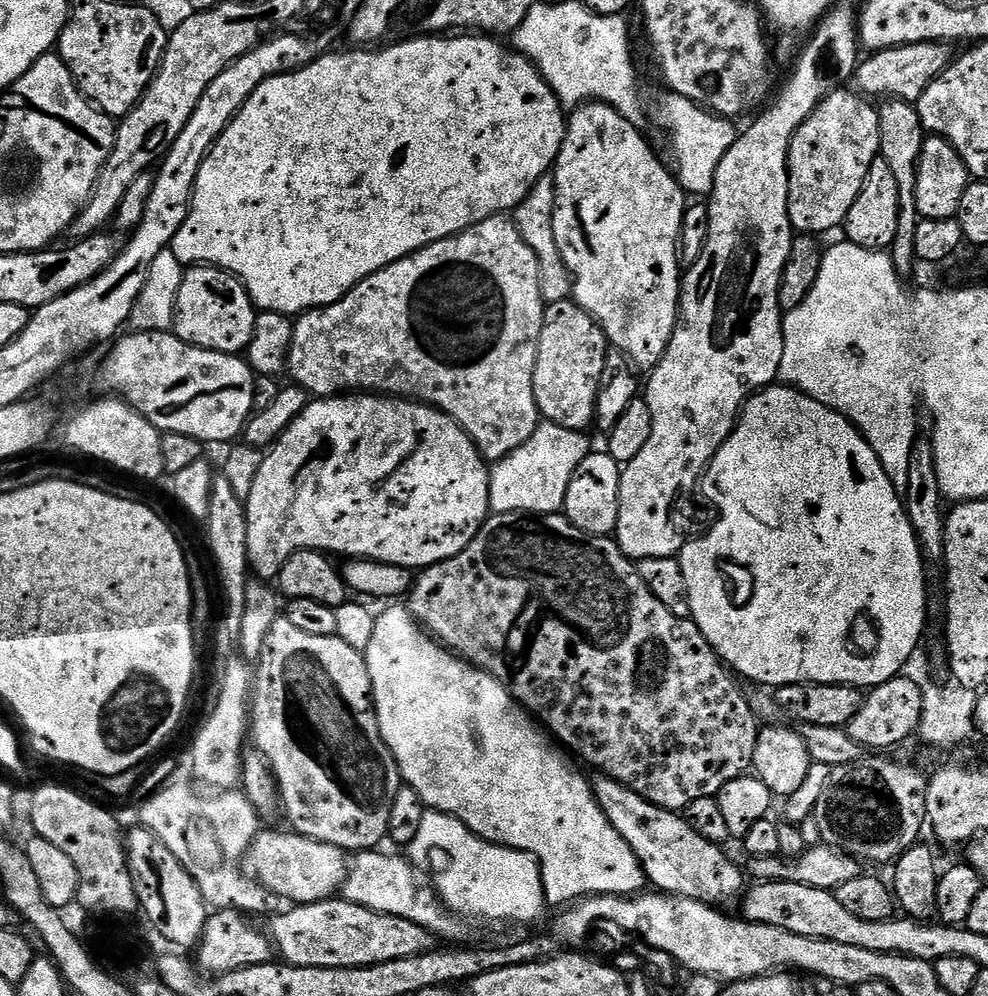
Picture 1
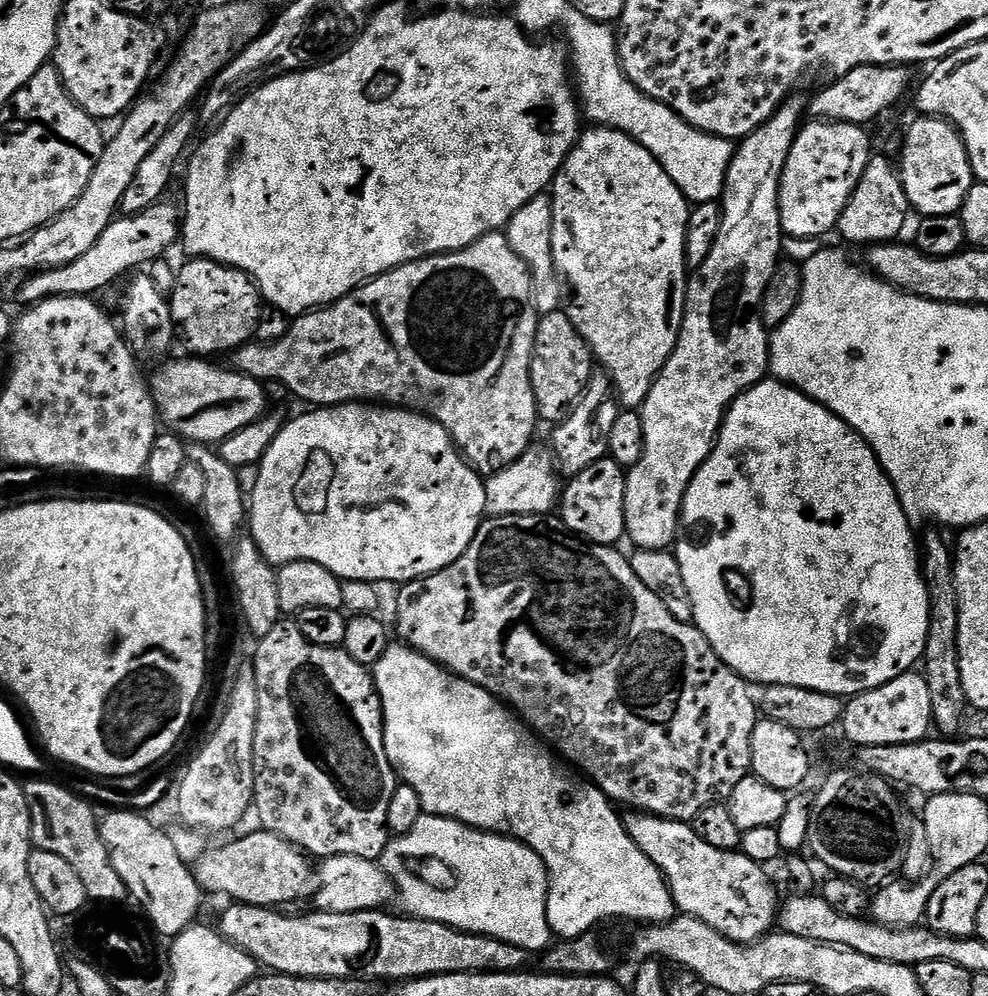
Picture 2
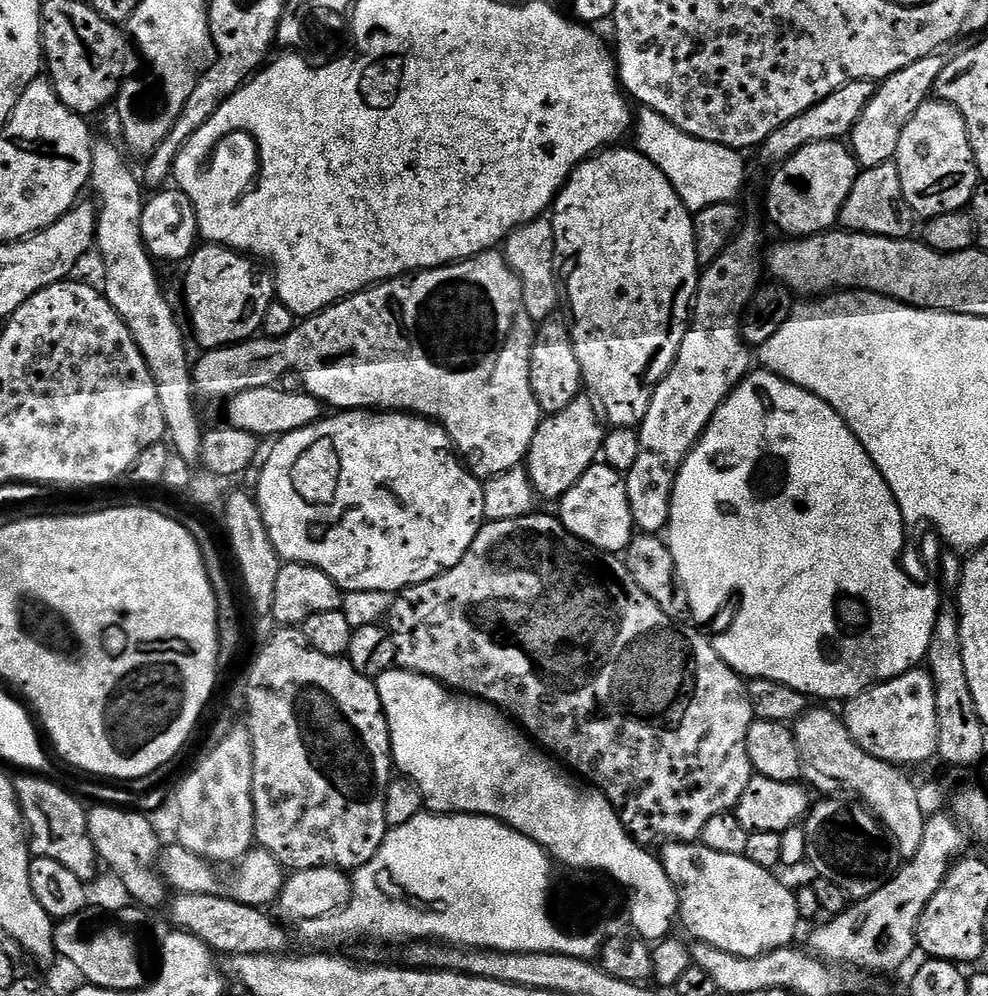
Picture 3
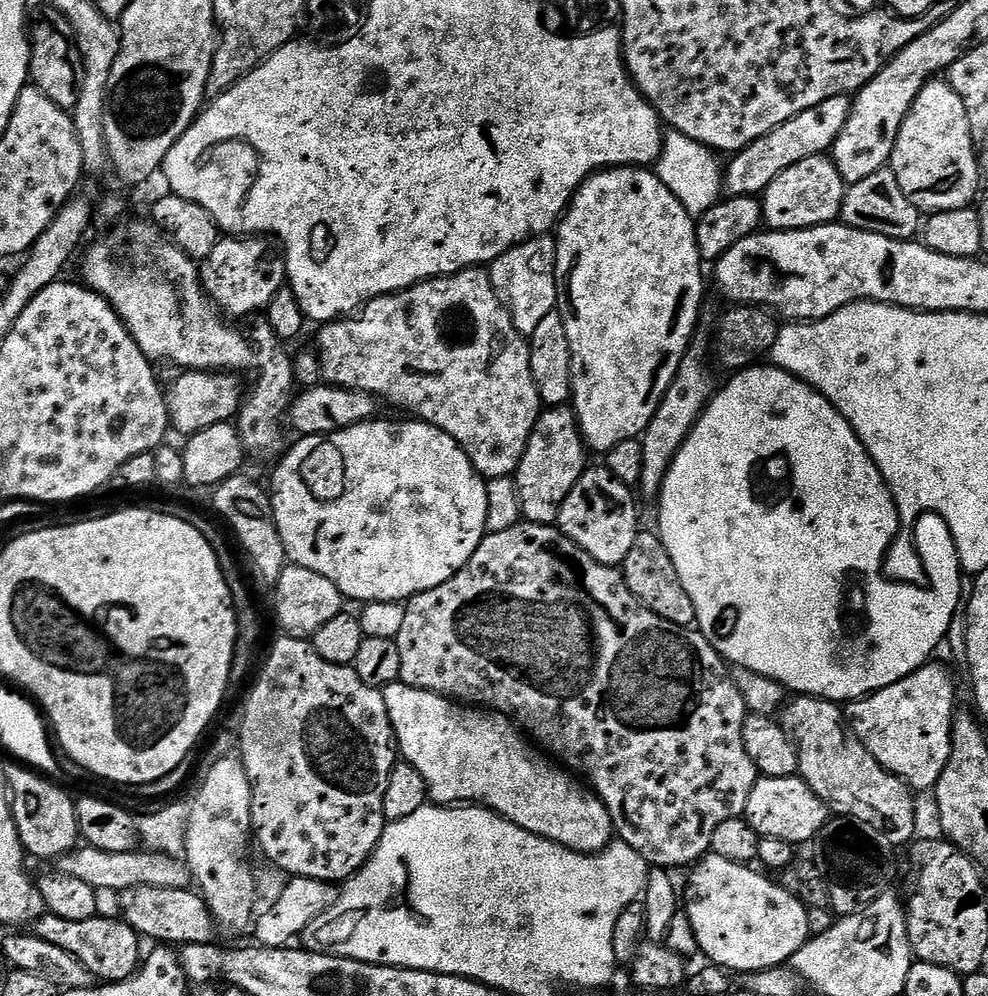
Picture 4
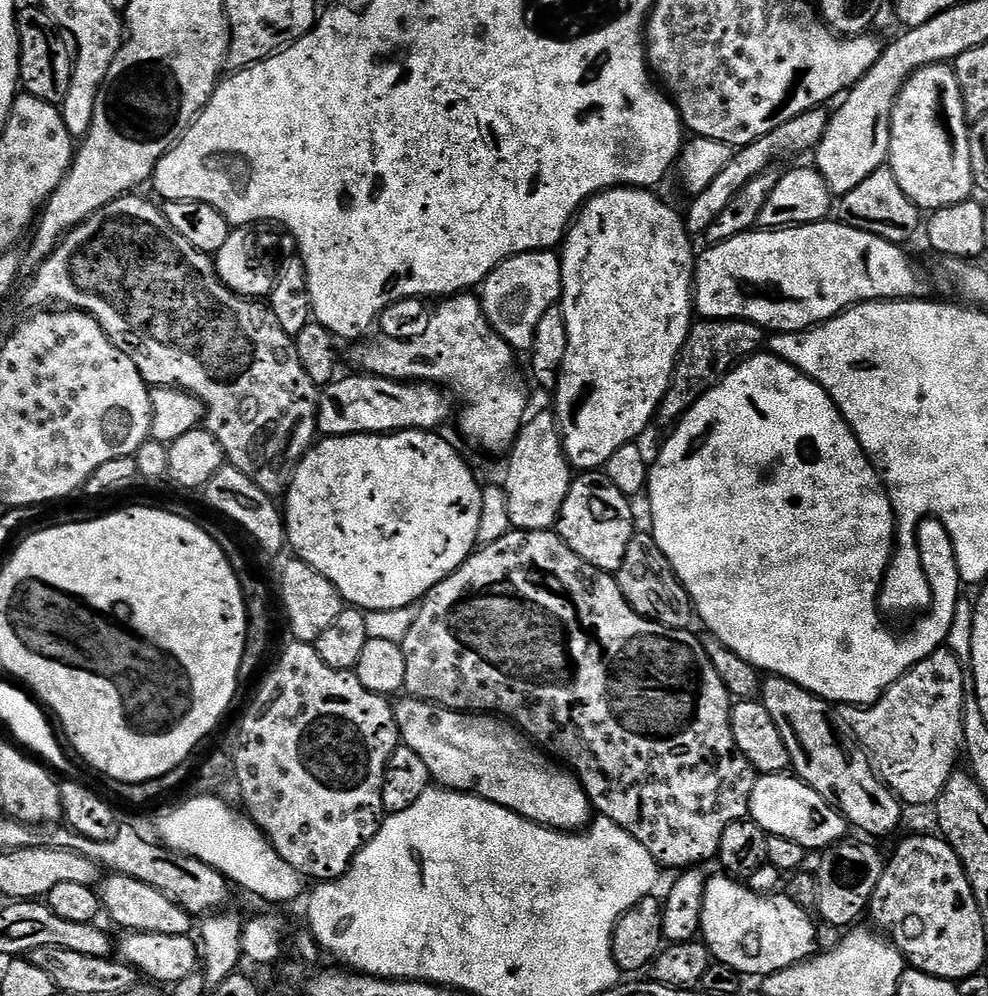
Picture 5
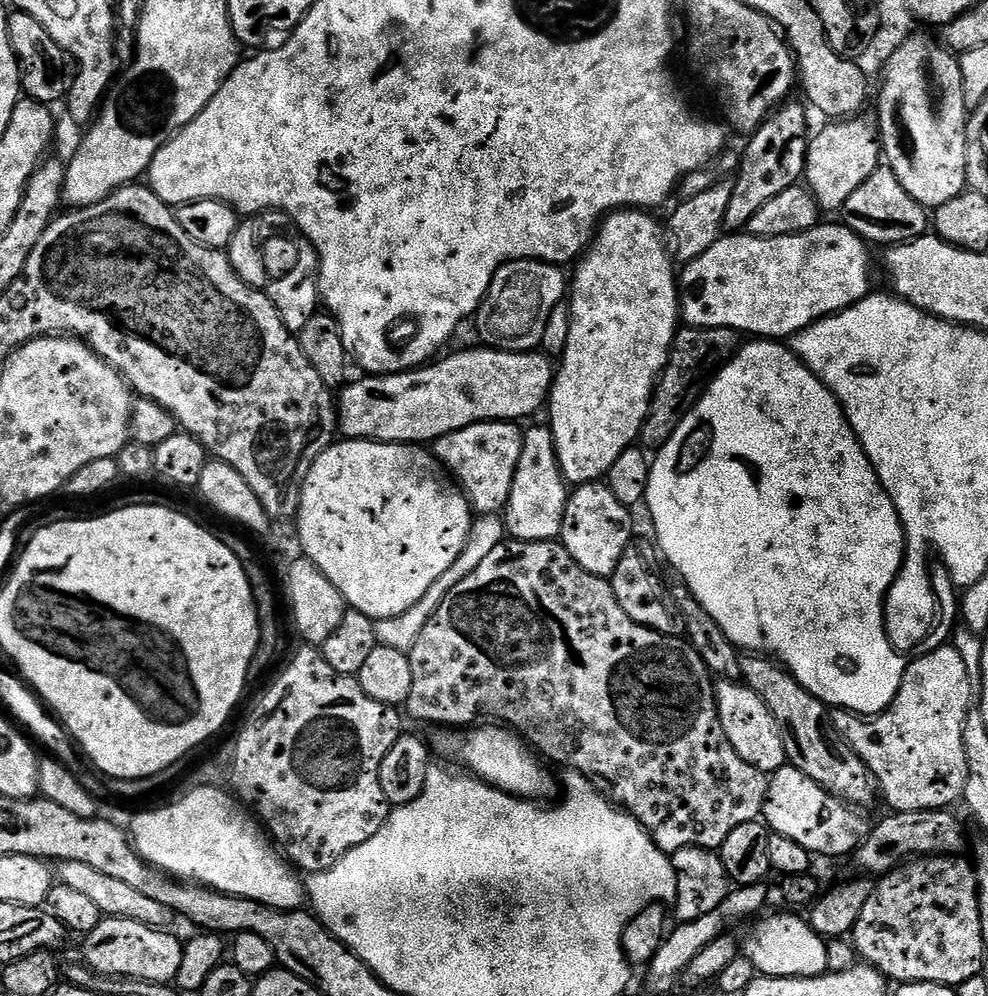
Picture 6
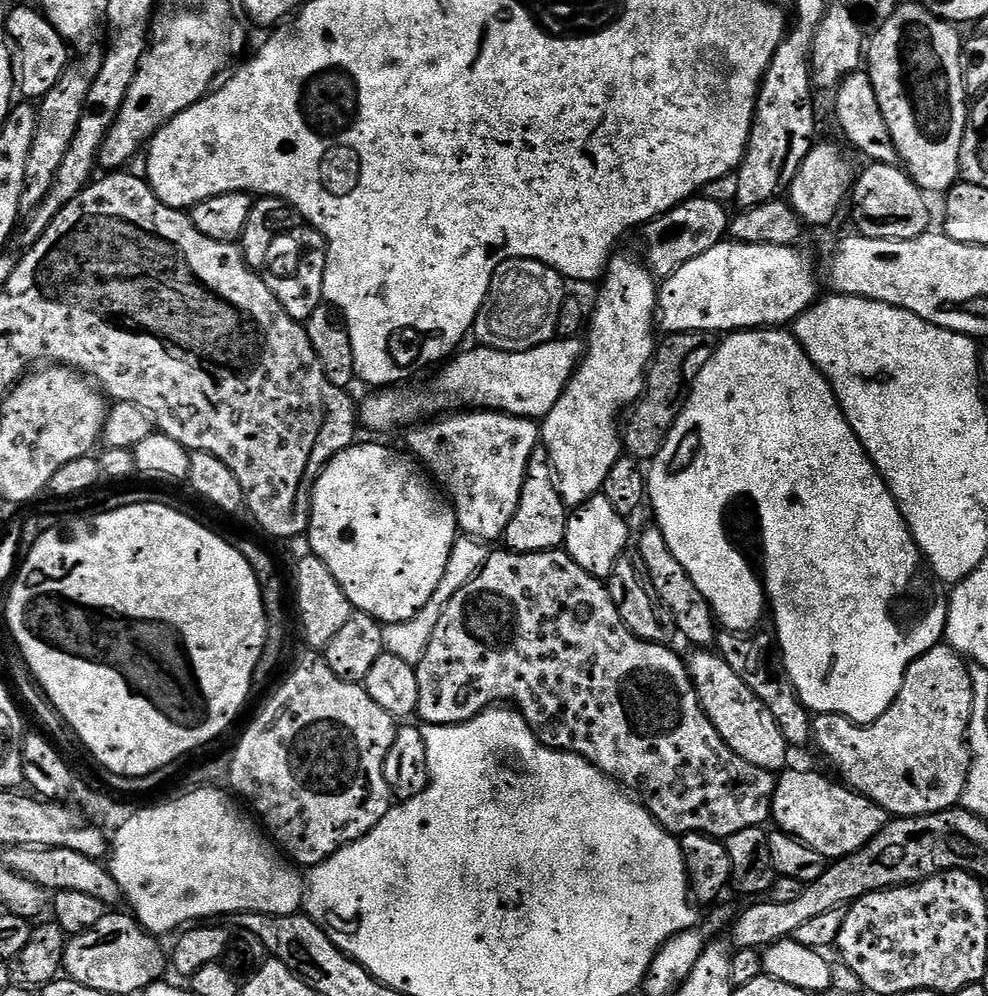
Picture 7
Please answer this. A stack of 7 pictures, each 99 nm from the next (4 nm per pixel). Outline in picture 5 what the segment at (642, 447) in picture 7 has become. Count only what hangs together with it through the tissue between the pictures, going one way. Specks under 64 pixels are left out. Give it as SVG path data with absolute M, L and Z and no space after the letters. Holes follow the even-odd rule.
M697 319L688 332L686 342L676 359L676 375L668 393L660 403L659 423L675 425L700 400L707 389L713 388L720 379L727 376L737 364L743 364L749 356L755 356L766 344L766 332L745 320Z

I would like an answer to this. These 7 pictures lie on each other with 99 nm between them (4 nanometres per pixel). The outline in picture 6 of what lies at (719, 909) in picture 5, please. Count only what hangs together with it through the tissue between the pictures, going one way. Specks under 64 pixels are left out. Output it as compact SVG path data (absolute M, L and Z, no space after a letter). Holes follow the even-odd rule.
M800 914L768 916L742 936L742 954L762 976L822 976L826 966L826 940Z

